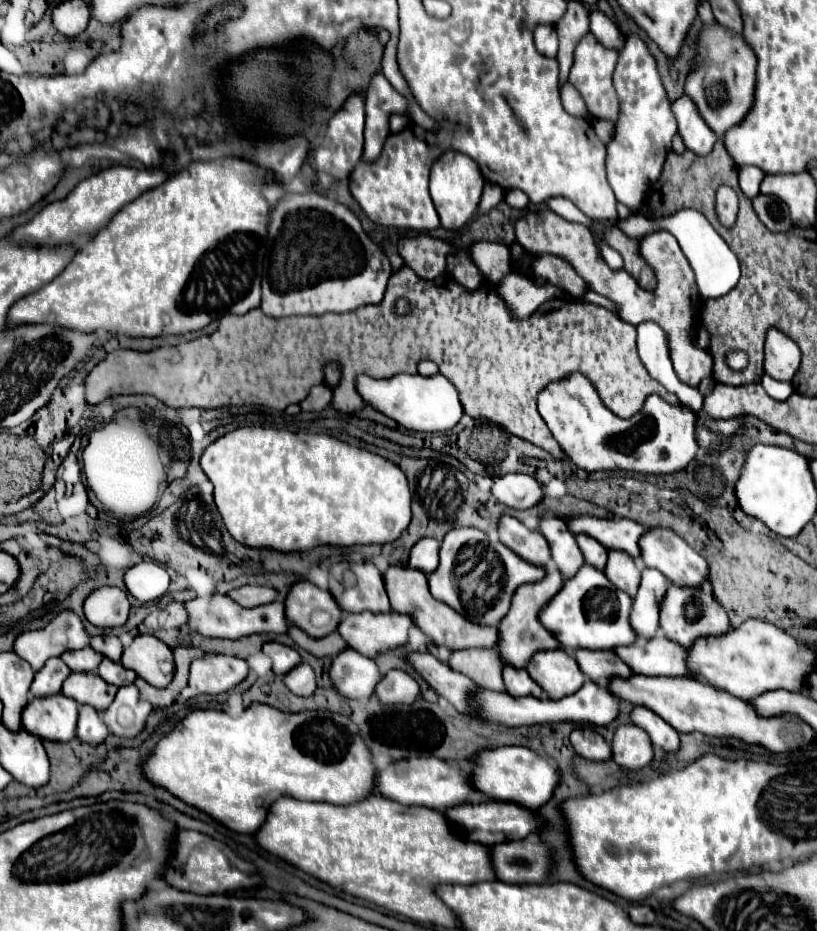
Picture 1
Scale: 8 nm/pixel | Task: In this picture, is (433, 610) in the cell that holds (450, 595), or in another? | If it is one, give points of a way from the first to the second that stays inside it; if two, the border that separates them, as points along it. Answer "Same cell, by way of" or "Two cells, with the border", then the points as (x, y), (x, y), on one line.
Two cells, with the border (428, 576), (428, 588), (435, 599), (454, 609), (459, 615), (465, 617), (467, 621), (471, 621), (472, 624), (484, 626), (484, 628), (498, 628)

